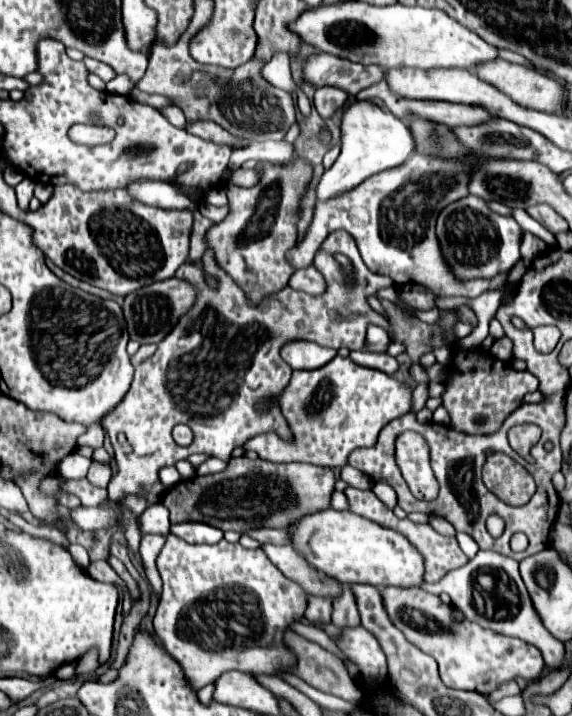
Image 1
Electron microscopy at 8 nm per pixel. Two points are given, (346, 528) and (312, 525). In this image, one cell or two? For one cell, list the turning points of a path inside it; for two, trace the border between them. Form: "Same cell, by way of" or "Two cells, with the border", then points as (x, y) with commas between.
Same cell, by way of (331, 530)

